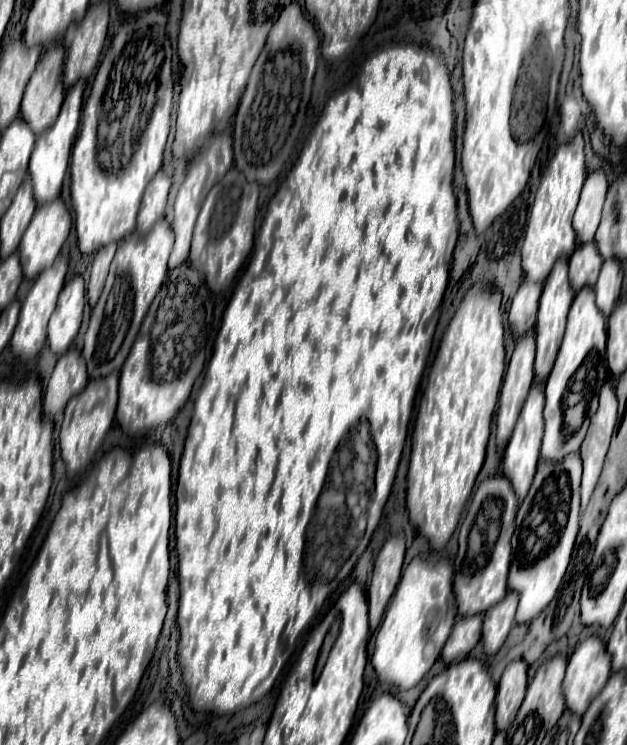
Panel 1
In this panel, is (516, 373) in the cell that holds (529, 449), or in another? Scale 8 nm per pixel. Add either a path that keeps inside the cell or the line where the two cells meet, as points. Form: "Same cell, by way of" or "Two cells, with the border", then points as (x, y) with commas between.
Two cells, with the border (501, 451), (504, 450), (511, 438), (511, 433), (521, 412), (521, 407), (527, 398), (527, 393), (530, 391), (534, 378), (536, 378)

